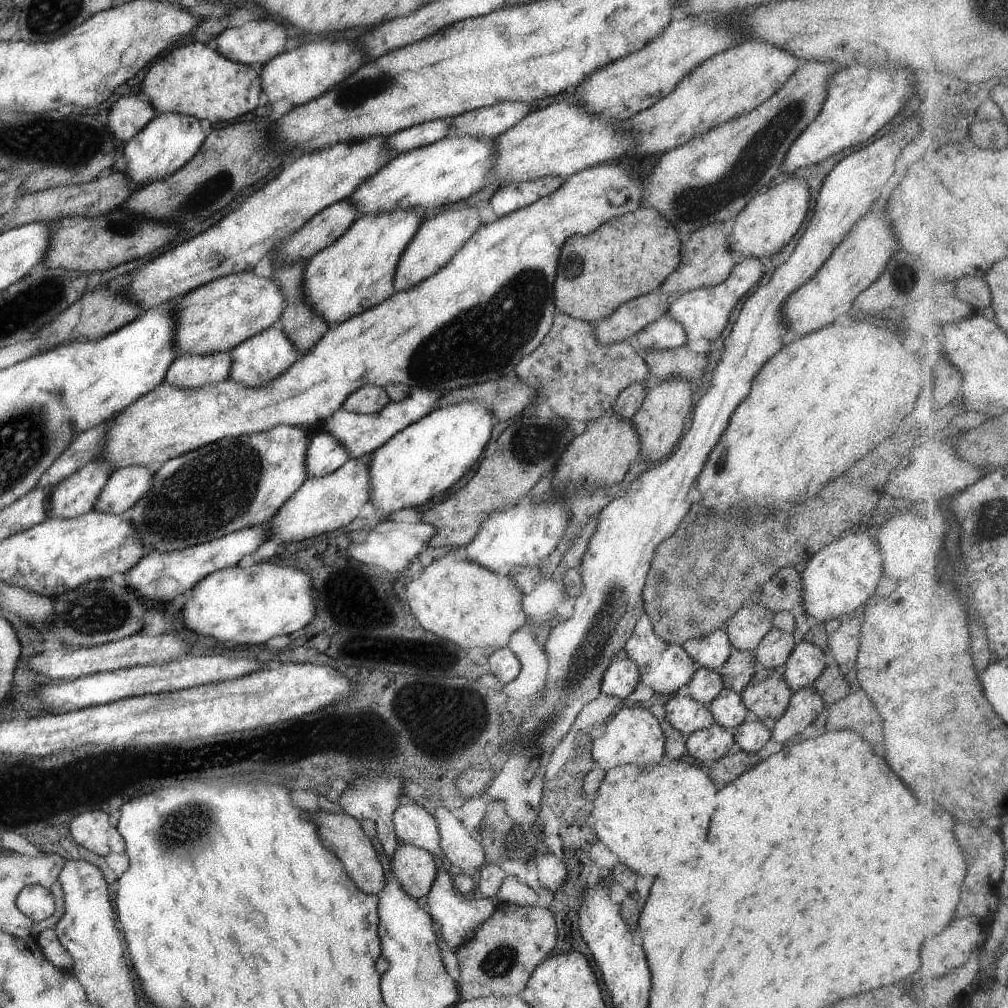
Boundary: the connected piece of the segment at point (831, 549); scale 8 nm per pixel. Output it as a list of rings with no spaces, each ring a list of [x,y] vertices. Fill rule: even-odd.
[[[862,525],[823,545],[806,561],[803,571],[800,572],[802,602],[799,611],[802,611],[806,616],[813,617],[816,621],[823,622],[833,620],[833,618],[841,619],[851,616],[857,606],[867,602],[868,598],[873,594],[877,583],[881,580],[881,576],[881,551],[875,538],[870,537],[866,533],[864,525]]]

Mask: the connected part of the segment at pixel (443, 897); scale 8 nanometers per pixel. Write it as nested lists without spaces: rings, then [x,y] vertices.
[[[438,870],[435,878],[431,883],[429,892],[426,894],[426,904],[428,915],[433,918],[433,921],[441,927],[441,944],[439,944],[440,956],[442,963],[447,971],[447,974],[458,982],[459,969],[458,962],[455,956],[456,948],[459,945],[466,943],[467,939],[472,937],[472,934],[479,928],[479,925],[491,916],[497,902],[489,897],[477,897],[477,899],[469,895],[462,895],[455,890],[452,875],[447,870]]]

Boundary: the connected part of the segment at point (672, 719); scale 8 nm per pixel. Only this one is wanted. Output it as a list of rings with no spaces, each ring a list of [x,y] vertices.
[[[673,697],[664,705],[665,720],[671,726],[688,736],[697,729],[704,729],[714,723],[707,707],[688,697]]]

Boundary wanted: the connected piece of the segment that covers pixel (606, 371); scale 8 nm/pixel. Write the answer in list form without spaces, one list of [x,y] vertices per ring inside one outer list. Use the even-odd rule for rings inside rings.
[[[554,313],[551,326],[543,340],[533,352],[524,356],[513,370],[517,378],[521,379],[524,384],[535,388],[535,404],[539,402],[547,404],[555,414],[565,416],[565,418],[575,418],[575,420],[585,420],[587,418],[587,420],[592,421],[597,417],[601,417],[605,410],[612,406],[619,392],[631,383],[639,383],[647,390],[658,383],[659,379],[649,372],[641,354],[631,345],[626,341],[601,345],[596,342],[593,336],[593,327],[594,324],[574,319],[565,313]]]

